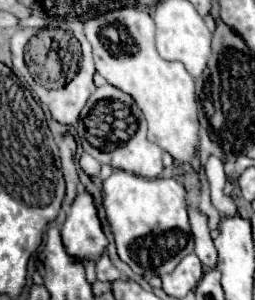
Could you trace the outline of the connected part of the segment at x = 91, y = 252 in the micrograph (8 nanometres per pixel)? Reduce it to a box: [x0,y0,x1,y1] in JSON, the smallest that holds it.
[62,191,108,261]

